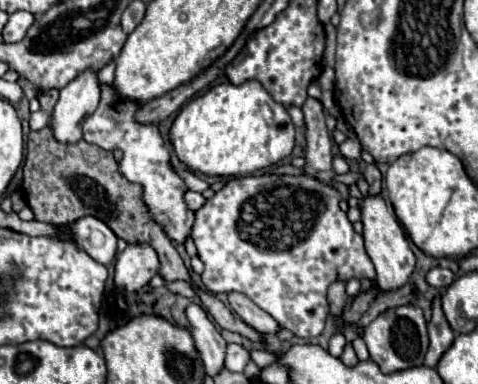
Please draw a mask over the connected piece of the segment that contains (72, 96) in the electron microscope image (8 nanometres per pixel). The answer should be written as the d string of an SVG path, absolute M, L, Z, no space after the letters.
M94 70L80 72L70 80L62 90L54 106L50 126L56 140L60 142L78 142L82 138L80 124L86 116L94 112L100 100L98 74Z

